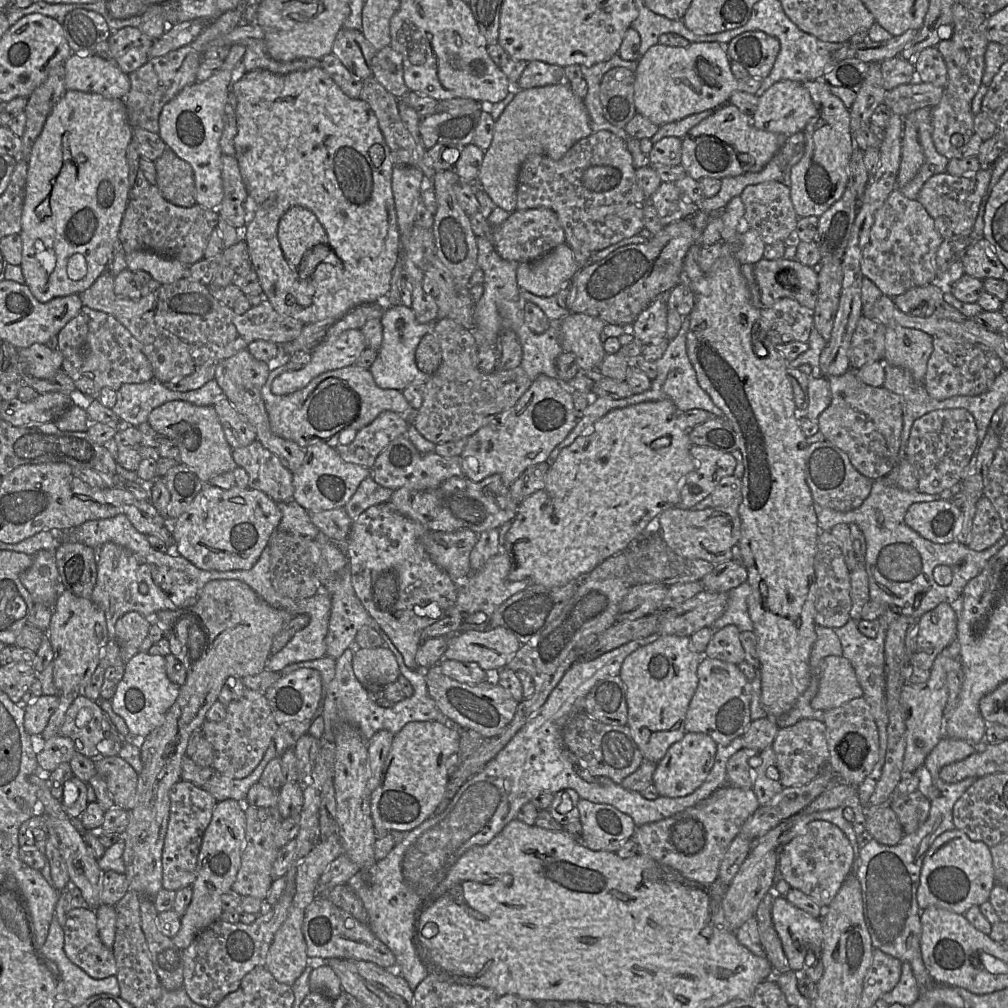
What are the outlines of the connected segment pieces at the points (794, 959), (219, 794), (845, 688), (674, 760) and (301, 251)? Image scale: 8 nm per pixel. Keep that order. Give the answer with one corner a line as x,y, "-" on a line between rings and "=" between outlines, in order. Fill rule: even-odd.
784,896
774,898
771,916
790,970
796,973
803,971
808,951
816,958
821,957
823,944
821,919
794,906
=
272,740
263,759
248,777
236,779
215,772
202,788
210,793
217,802
233,799
244,803
246,802
249,789
254,784
260,782
263,770
275,757
277,757
277,751
275,743
=
833,655
823,659
818,691
811,701
813,709
826,711
861,696
863,690
849,660
=
687,732
684,737
674,743
667,751
663,759
657,763
653,774
653,785
662,797
676,798
690,795
697,790
706,780
713,768
718,744
708,735
703,733
=
301,206
291,207
280,218
277,237
287,263
296,270
313,247
328,244
326,231
317,217

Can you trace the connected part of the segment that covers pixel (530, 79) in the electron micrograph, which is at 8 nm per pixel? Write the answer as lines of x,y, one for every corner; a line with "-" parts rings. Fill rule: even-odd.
533,60
528,62
516,83
516,87
530,89
546,85
569,85
569,82
564,67

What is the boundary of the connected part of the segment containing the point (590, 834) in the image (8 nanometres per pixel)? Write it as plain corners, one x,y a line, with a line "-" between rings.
580,798
577,808
583,827
583,846
590,850
617,852
636,830
633,819
612,805

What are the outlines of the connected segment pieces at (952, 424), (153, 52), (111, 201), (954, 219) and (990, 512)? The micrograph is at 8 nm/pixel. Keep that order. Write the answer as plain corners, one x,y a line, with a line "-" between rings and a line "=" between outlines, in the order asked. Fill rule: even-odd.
963,408
935,410
918,418
912,426
906,457
917,480
917,490
938,494
959,483
977,443
972,414
=
189,20
169,25
165,33
153,44
149,50
149,59
166,55
191,43
202,31
205,24
200,20
=
66,90
47,117
43,129
33,144
31,154
28,158
20,233
22,239
21,270
25,279
25,284
39,302
45,303
56,297
79,294
87,290
107,269
108,262
111,261
115,253
115,248
119,245
118,232
129,200
129,167
126,152
132,135
133,128
128,119
125,98
124,100
110,99
96,93
=
982,167
970,176
955,176
945,172
936,174
925,182
917,200
933,218
943,239
957,235
971,235
991,177
991,167
=
982,496
976,504
967,547
974,551
983,551
995,544
1002,536
1004,531
999,514
989,499

